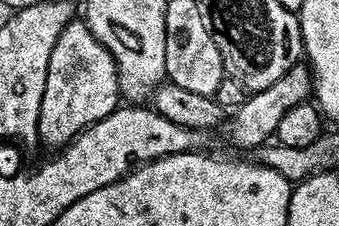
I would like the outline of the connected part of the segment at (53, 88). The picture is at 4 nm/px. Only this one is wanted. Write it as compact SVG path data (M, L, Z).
M73 19L58 37L51 52L49 71L46 76L45 94L42 95L41 111L38 115L37 131L39 140L45 145L63 147L83 133L95 121L100 121L108 113L112 113L121 104L120 84L116 74L116 60L110 55L102 43L90 31L87 20Z

